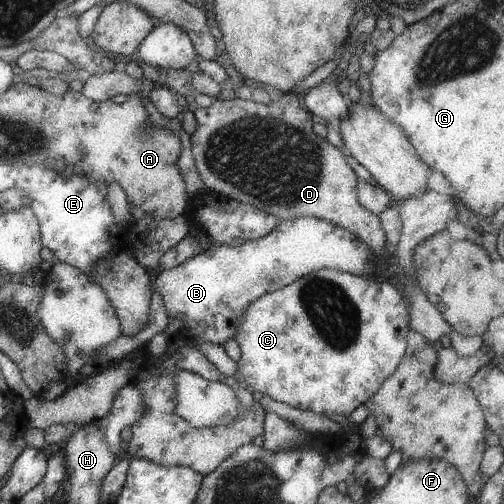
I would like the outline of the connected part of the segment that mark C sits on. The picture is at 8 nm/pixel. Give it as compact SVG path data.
M326 267L312 271L288 286L265 294L247 304L247 307L242 311L241 317L238 319L238 324L235 326L234 336L232 337L241 350L241 357L236 363L237 371L241 374L245 383L247 383L248 389L257 391L275 401L288 404L296 409L315 412L315 414L335 413L347 416L377 392L379 386L396 370L405 353L410 316L407 312L408 307L405 306L403 301L403 296L399 294L399 290L395 286L391 286L389 282L375 282L374 279L335 271Z

